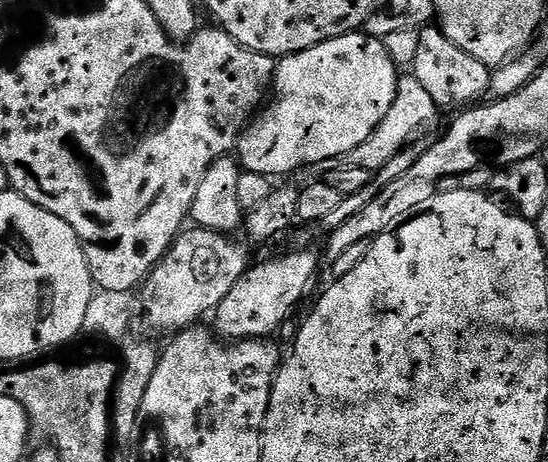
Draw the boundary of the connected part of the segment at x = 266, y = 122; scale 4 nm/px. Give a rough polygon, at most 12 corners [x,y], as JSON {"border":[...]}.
{"border":[[348,32],[276,66],[241,169],[339,161],[394,104],[383,39]]}

